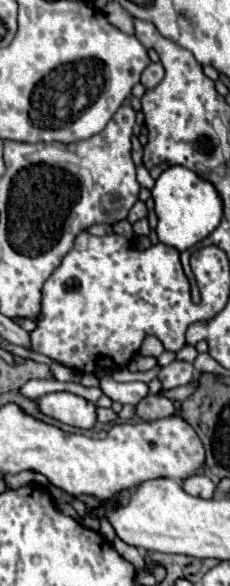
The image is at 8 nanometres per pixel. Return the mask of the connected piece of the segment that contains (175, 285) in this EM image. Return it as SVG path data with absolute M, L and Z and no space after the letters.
M82 231L76 241L74 241L74 247L70 249L70 253L62 259L60 267L48 277L48 281L44 281L42 285L42 305L40 305L40 317L36 321L36 329L30 331L30 349L34 353L42 353L46 357L50 357L52 361L64 365L64 367L70 367L70 369L76 369L78 373L98 373L98 371L114 371L114 369L120 369L122 365L128 365L128 361L132 361L134 353L138 353L144 337L148 335L154 335L162 341L164 349L166 351L180 351L186 341L184 341L184 335L186 335L186 329L190 323L194 321L206 321L210 319L212 315L208 315L208 305L194 305L192 303L192 297L190 297L190 283L188 283L188 277L184 275L184 269L182 269L182 263L180 263L180 253L176 249L172 249L170 245L164 245L164 243L156 243L152 247L148 247L146 251L140 251L136 249L134 245L130 247L130 239L124 237L124 235L118 235L118 233L110 233L110 235L104 235L104 237L96 237L96 235L90 235L88 231Z

